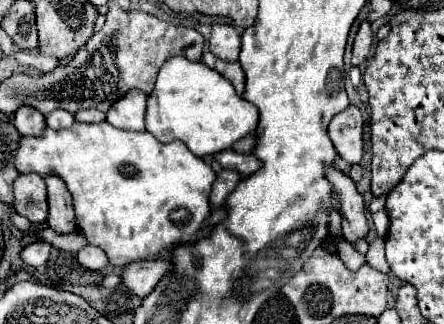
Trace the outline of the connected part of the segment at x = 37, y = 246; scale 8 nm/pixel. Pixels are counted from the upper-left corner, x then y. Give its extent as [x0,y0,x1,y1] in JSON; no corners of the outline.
[21,241,51,267]

